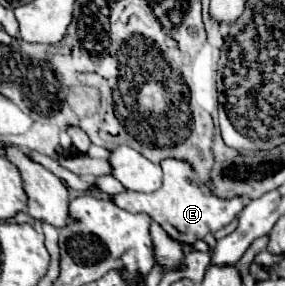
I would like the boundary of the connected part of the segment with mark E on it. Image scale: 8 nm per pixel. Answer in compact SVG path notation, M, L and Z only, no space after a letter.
M169 158L169 160L161 162L161 168L163 168L163 184L157 192L151 192L151 194L123 192L123 194L117 194L113 200L119 208L123 208L127 212L149 214L177 242L193 246L195 240L205 238L209 232L217 232L217 230L225 228L245 208L243 198L219 200L219 198L211 196L209 190L195 180L195 172L187 162Z

